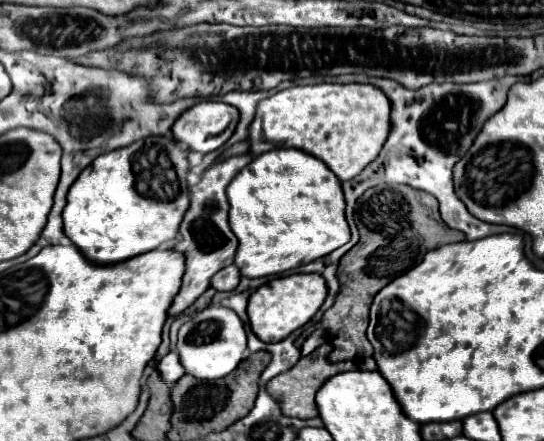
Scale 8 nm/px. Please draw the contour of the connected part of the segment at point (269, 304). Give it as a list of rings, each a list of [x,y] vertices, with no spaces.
[[[298,273],[298,275],[286,275],[286,277],[272,279],[270,283],[258,287],[250,295],[250,301],[248,301],[250,327],[254,335],[262,339],[264,343],[278,343],[286,339],[298,327],[308,323],[316,315],[316,311],[322,307],[324,297],[326,297],[326,285],[320,275]]]

